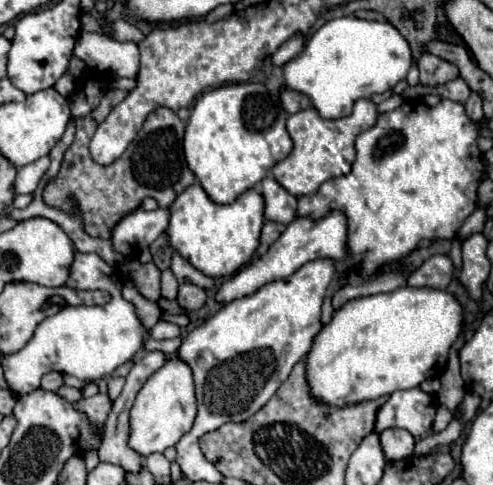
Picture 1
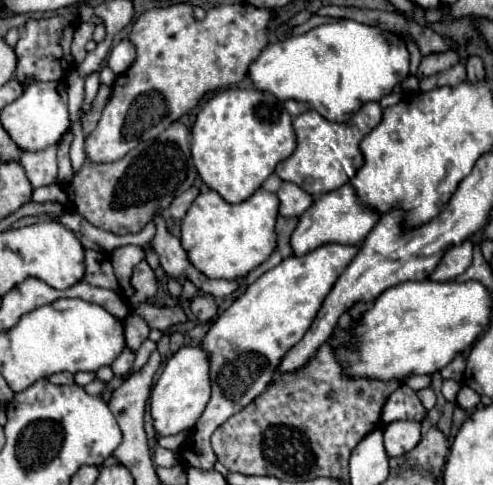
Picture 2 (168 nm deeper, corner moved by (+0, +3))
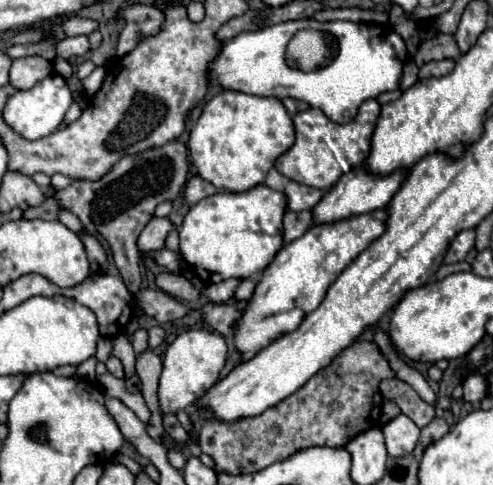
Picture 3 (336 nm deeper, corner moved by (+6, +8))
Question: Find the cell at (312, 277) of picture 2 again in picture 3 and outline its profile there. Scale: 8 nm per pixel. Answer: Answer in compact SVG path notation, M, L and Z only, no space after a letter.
M375 210L349 220L311 226L301 238L285 244L285 248L281 248L273 262L263 270L263 276L241 314L241 324L237 324L233 350L241 352L239 362L251 360L261 348L269 346L279 336L297 330L301 320L321 304L327 288L341 270L383 234L385 218L385 210Z

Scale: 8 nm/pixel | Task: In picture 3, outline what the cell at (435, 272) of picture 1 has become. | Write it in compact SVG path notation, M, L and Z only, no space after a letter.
M463 230L457 234L457 238L451 242L447 254L445 254L445 264L455 264L465 260L467 252L473 248L475 244L475 230Z

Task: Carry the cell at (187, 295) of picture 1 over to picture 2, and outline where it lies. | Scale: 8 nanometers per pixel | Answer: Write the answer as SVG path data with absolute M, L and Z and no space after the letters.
M197 295L191 303L191 311L199 321L213 321L217 317L217 305L211 295Z

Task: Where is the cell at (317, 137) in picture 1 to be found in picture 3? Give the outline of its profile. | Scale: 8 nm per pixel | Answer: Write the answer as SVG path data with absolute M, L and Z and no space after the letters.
M373 98L365 100L355 116L357 120L351 120L347 124L331 122L319 108L309 108L305 112L297 112L293 116L295 144L283 156L277 158L275 168L283 176L287 176L289 180L295 180L299 184L305 184L311 188L321 188L321 190L331 188L339 180L339 176L349 172L355 164L363 164L365 158L369 156L369 138L375 128L375 122L379 118L379 112L381 112L379 102Z

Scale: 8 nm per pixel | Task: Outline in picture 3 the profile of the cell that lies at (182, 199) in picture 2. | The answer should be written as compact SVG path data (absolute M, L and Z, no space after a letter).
M193 176L193 178L185 184L183 198L185 198L185 202L187 202L189 206L193 206L193 204L197 204L201 198L211 196L211 194L215 194L215 192L217 192L217 188L215 188L213 184L205 182L205 180L199 178L199 176Z

